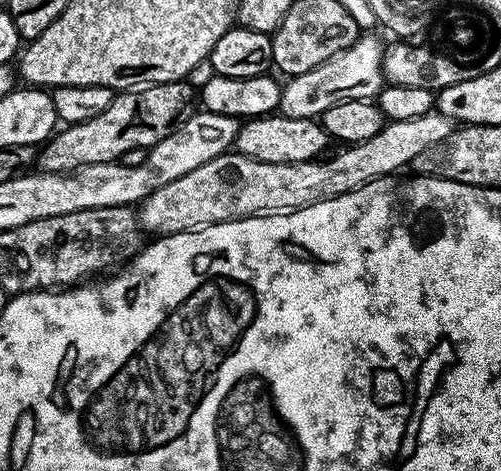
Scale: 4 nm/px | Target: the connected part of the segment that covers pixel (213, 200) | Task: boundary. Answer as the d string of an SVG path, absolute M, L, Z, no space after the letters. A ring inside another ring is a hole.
M435 110L422 114L422 118L406 118L406 122L390 120L384 129L374 138L361 144L350 144L341 147L337 156L307 160L306 162L258 162L254 158L246 158L241 152L229 150L223 156L214 158L198 170L190 170L190 174L182 174L182 178L174 178L166 186L154 190L138 205L140 225L145 233L156 232L160 236L173 236L179 232L194 232L197 228L205 228L207 224L221 224L227 220L241 220L251 216L270 216L277 212L293 212L296 208L305 208L313 200L328 200L332 196L341 196L347 192L358 190L375 180L383 180L385 176L399 173L399 168L407 169L422 150L434 146L434 142L442 142L454 130L454 122Z

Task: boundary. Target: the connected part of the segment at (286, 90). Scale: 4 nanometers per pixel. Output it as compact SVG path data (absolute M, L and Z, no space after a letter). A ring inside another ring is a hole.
M362 34L346 50L334 54L322 66L306 70L306 74L291 77L280 89L279 115L290 118L319 118L323 112L330 110L338 102L347 100L371 100L379 97L380 89L385 87L384 49L376 36Z

